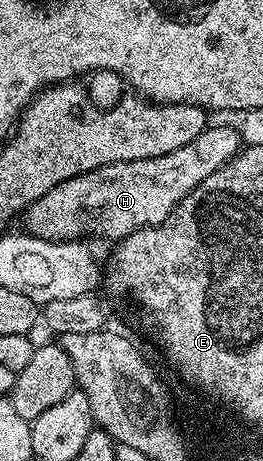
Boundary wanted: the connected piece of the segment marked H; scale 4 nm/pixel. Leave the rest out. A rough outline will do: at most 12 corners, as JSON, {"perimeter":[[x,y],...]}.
{"perimeter":[[212,124],[169,155],[57,183],[27,208],[46,241],[160,225],[239,152]]}

